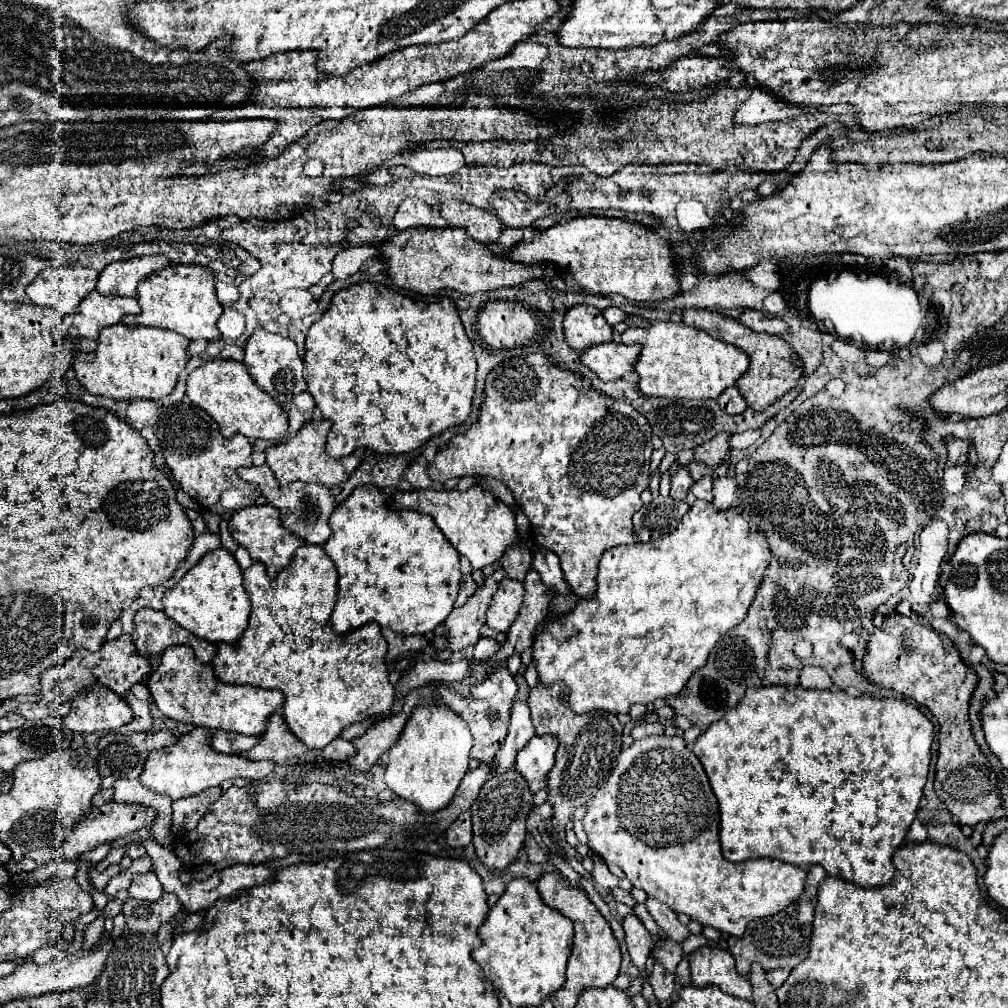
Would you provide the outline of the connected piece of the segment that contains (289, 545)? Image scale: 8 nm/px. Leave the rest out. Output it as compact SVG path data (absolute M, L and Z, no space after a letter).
M250 505L250 507L238 509L232 513L228 527L230 527L234 541L240 547L248 549L254 561L260 561L262 565L266 565L268 577L276 577L276 573L282 571L292 561L296 549L302 545L298 537L294 537L280 525L280 513L272 505Z

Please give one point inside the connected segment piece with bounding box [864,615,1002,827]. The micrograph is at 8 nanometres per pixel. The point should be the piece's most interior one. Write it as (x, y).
(905, 655)

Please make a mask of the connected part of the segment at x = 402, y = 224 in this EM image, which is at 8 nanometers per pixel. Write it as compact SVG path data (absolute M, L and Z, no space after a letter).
M405 199L394 215L394 227L398 231L418 227L418 225L428 225L428 227L446 227L446 221L440 217L438 209L426 205L424 201L418 199Z

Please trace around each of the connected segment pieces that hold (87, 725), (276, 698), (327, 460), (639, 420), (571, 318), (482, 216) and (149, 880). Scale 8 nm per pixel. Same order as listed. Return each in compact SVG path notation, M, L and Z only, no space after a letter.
M92 685L92 687L86 687L78 697L74 697L72 701L72 709L70 713L64 717L64 723L70 731L74 733L110 733L110 731L116 731L120 733L120 727L130 723L134 719L134 713L130 709L130 705L116 693L112 693L110 689L104 689L100 685Z
M178 645L178 647L168 647L162 655L162 663L156 669L156 673L148 679L148 689L152 693L152 699L156 707L170 719L182 721L182 723L192 723L196 727L208 727L208 729L224 729L224 731L236 731L242 735L262 735L268 723L268 717L278 711L284 703L284 693L282 691L270 691L270 689L260 689L252 685L228 685L222 683L214 671L212 665L200 663L194 655L194 649L188 645Z
M328 419L308 421L298 431L296 437L288 439L286 443L278 443L278 445L266 449L266 463L274 471L280 485L288 485L292 481L306 481L306 483L322 483L326 487L332 487L332 485L344 483L350 477L350 473L362 463L362 453L356 451L354 455L344 457L344 459L328 457L326 451L324 451L328 431L330 431L330 421Z
M536 351L536 353L528 353L528 355L520 355L520 357L510 357L504 359L500 365L494 367L494 371L490 371L490 375L486 377L486 401L480 407L480 415L478 421L464 433L458 433L450 439L450 443L446 445L446 449L438 451L434 455L434 459L428 463L428 475L434 481L444 483L446 479L452 477L479 476L496 477L500 481L504 481L510 491L514 493L514 499L522 505L524 515L530 519L532 531L542 537L536 539L538 545L544 545L546 549L554 551L560 557L560 567L564 571L564 581L572 587L572 591L582 597L582 599L592 599L596 597L596 569L598 569L598 561L604 555L604 551L618 547L622 543L636 543L636 533L634 533L634 525L632 525L632 517L634 513L642 507L642 499L640 493L644 489L648 489L648 481L650 481L650 455L652 455L652 443L650 443L650 425L646 421L644 415L640 415L630 403L626 401L616 401L610 399L602 393L596 393L592 387L584 387L582 383L582 375L562 369L558 365L554 365L546 353Z
M574 305L564 315L564 335L574 351L584 351L596 343L610 343L612 327L600 309L592 305Z
M444 203L442 215L446 221L450 221L450 227L464 227L468 231L470 237L474 237L476 241L482 243L494 243L498 241L500 233L502 233L502 221L486 211L486 209L478 209L470 203Z
M144 873L144 875L134 875L132 885L128 887L130 897L134 899L144 899L144 901L158 901L158 897L164 893L162 883L158 881L156 873Z

